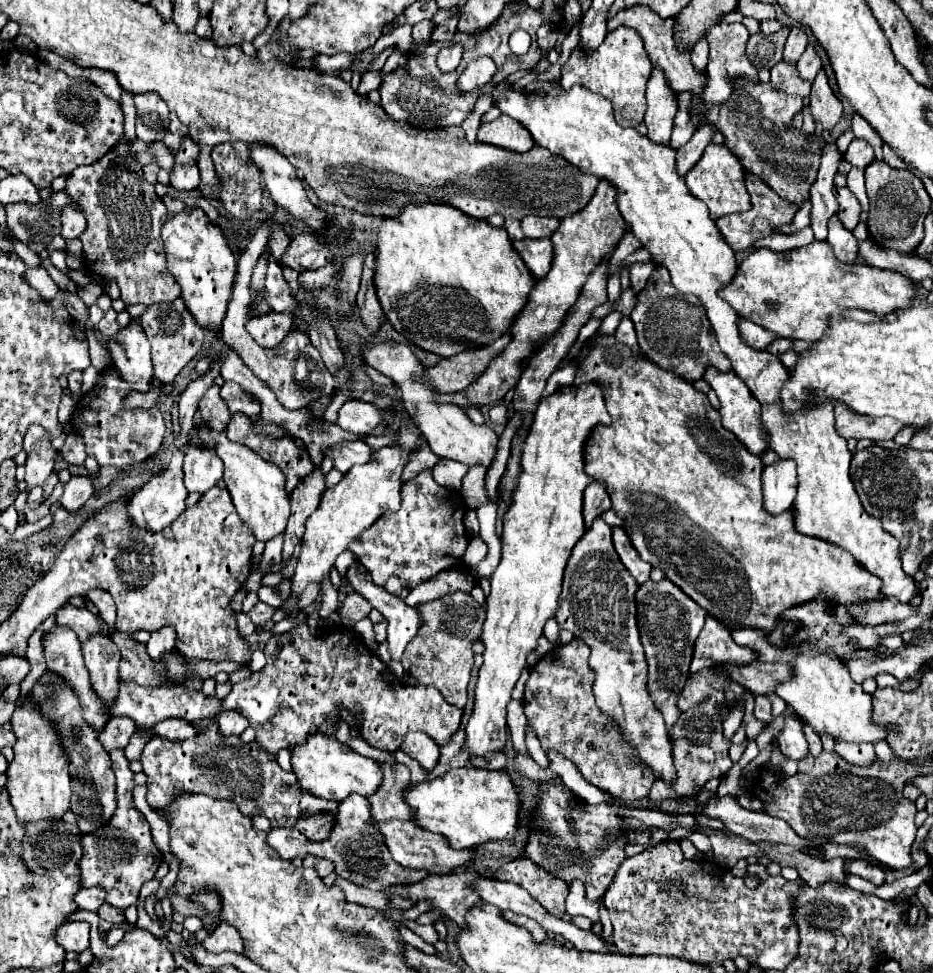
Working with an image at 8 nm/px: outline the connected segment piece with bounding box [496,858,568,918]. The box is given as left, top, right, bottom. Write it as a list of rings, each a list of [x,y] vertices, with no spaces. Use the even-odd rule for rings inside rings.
[[[516,858],[508,864],[504,864],[496,872],[496,880],[506,880],[522,886],[540,902],[550,914],[556,918],[564,916],[564,900],[568,894],[568,886],[562,880],[552,878],[546,870],[536,866],[528,858]]]

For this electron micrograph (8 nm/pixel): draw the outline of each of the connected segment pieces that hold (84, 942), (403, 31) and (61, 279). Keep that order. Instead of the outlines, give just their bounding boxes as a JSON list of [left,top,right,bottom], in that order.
[[56,922,90,952],[354,25,411,70],[41,259,78,293]]

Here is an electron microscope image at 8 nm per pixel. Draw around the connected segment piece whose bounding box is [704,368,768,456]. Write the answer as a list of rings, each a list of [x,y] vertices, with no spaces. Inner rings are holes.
[[[708,368],[706,374],[704,374],[704,380],[710,384],[710,388],[720,398],[722,424],[740,442],[744,442],[744,446],[748,446],[748,450],[752,450],[752,454],[762,456],[768,450],[768,434],[764,434],[764,424],[762,424],[762,418],[760,418],[760,404],[756,402],[756,398],[752,398],[748,386],[744,386],[744,382],[740,378],[736,378],[736,374],[732,374],[732,372],[724,374],[724,372],[718,372],[716,368]]]

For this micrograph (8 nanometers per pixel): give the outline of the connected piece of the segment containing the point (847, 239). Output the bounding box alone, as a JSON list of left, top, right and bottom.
[828,216,858,264]

